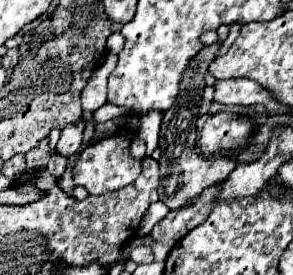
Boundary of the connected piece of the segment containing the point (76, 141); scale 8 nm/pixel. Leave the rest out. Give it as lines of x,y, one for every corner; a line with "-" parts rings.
80,121
80,123
76,123
76,125
64,127
62,137
60,137
58,145
56,145
56,153
58,153
58,155
64,155
64,157
70,157
70,155
78,153
80,145
82,145
82,133
84,133
84,127
86,127
84,121

